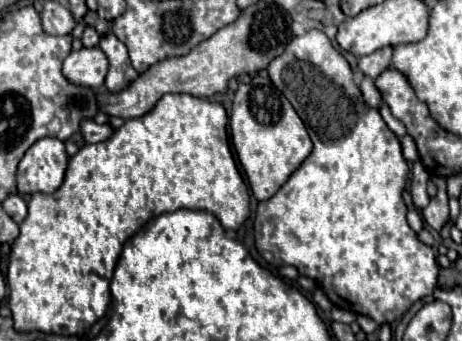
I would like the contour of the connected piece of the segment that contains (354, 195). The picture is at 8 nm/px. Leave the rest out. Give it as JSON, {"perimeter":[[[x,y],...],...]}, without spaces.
{"perimeter":[[[310,29],[306,35],[302,37],[294,37],[286,51],[276,57],[270,65],[268,65],[268,75],[272,79],[272,83],[284,93],[284,97],[292,103],[292,107],[296,109],[296,113],[300,115],[300,119],[306,123],[306,129],[308,129],[308,135],[314,143],[314,149],[310,153],[310,157],[300,165],[300,169],[284,183],[284,187],[268,201],[262,201],[256,209],[256,219],[254,219],[254,239],[256,239],[256,249],[260,251],[260,255],[276,265],[276,267],[282,267],[282,265],[294,265],[300,275],[306,275],[306,277],[312,277],[314,281],[320,283],[320,287],[324,289],[324,293],[328,295],[328,299],[340,307],[340,309],[346,309],[346,311],[352,311],[356,315],[368,315],[372,317],[378,325],[384,325],[384,323],[394,323],[396,319],[400,319],[418,299],[422,297],[428,297],[432,295],[432,291],[436,289],[436,281],[438,281],[438,263],[436,263],[436,255],[432,251],[432,247],[424,245],[418,235],[410,229],[408,221],[406,221],[406,203],[402,199],[402,193],[406,189],[406,179],[408,179],[408,163],[402,155],[402,145],[398,141],[398,137],[388,129],[388,125],[384,123],[384,119],[380,117],[380,111],[374,109],[374,107],[368,107],[362,99],[362,93],[358,89],[358,85],[354,83],[352,79],[352,69],[348,65],[348,61],[344,59],[344,55],[332,47],[330,39],[326,37],[324,31],[320,29]]]}

